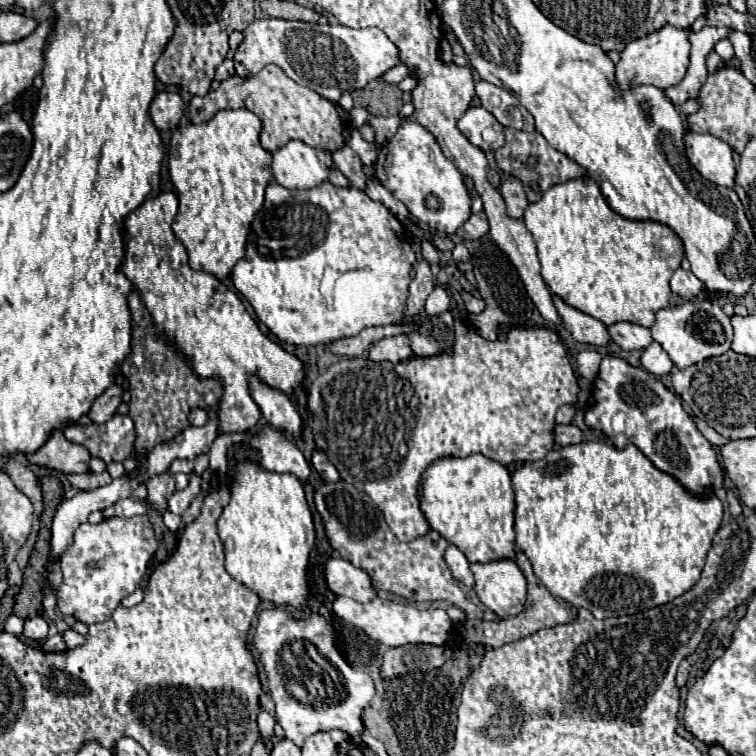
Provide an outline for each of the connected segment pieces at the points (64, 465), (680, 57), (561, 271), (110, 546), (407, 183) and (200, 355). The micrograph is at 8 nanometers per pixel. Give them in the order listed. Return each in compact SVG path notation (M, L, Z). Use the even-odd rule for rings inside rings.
M53 430L49 440L33 454L27 454L27 460L31 464L43 464L59 472L89 472L89 458L91 454L69 440L65 440L61 430Z
M665 26L661 28L661 32L653 32L649 36L637 38L633 42L629 42L625 46L625 50L621 52L621 60L615 64L615 82L619 86L619 90L627 92L633 86L641 86L641 84L651 84L655 88L669 88L675 86L683 80L685 70L689 66L689 30L677 30L673 26Z
M585 176L581 180L569 180L565 184L549 188L549 192L545 192L539 202L529 204L523 222L537 244L541 276L545 284L565 304L601 320L605 326L631 322L645 328L651 328L655 324L657 310L669 306L669 278L683 260L683 244L679 236L663 224L651 220L627 220L615 214L607 206L599 184L591 176Z
M147 516L105 518L99 524L81 524L73 544L61 558L63 584L57 592L61 614L75 616L87 626L107 620L121 600L137 590L157 546L159 542Z
M413 120L401 124L397 134L381 148L375 162L375 174L379 182L397 200L401 200L415 218L441 234L455 234L457 228L461 228L471 216L471 198L467 194L463 176L457 172L455 164L443 156L431 132Z
M173 192L159 194L125 218L127 254L123 260L123 272L141 292L153 320L157 320L157 328L169 332L169 336L177 340L177 348L191 356L197 376L217 376L221 380L221 434L245 432L253 428L261 416L249 394L247 376L255 372L265 384L281 392L293 392L305 376L303 364L259 330L257 322L249 316L235 292L227 290L227 286L223 286L213 274L195 272L189 266L187 250L171 230L177 204Z

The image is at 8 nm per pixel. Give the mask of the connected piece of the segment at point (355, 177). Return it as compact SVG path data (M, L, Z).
M343 146L341 150L333 152L333 162L335 162L335 168L339 168L349 178L353 188L359 188L359 190L365 188L367 178L363 174L363 164L349 146Z

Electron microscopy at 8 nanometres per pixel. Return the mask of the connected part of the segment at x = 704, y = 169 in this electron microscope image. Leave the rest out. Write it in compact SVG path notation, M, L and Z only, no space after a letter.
M685 132L685 152L689 162L697 168L697 172L717 184L717 186L733 186L735 180L735 164L733 164L733 150L727 142L713 134L699 134L699 132Z

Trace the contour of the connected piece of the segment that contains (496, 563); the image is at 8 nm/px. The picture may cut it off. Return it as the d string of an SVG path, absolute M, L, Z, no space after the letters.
M509 558L471 564L477 598L499 618L519 614L525 604L525 576Z

